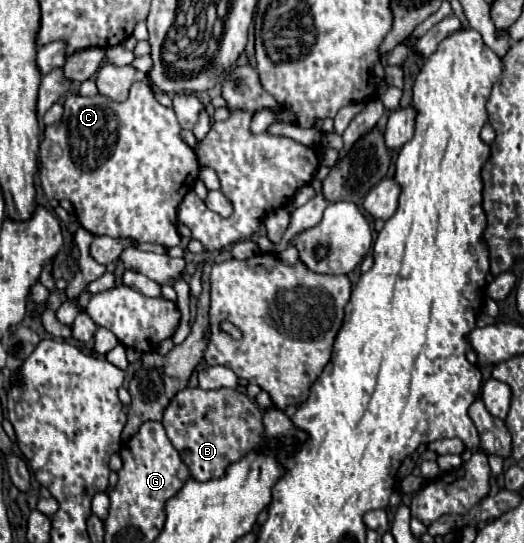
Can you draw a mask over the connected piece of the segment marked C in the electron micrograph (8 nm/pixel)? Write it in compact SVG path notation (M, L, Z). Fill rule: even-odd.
M132 83L126 101L112 101L104 95L68 95L62 121L44 129L40 143L40 181L48 199L68 199L74 205L80 225L92 235L134 239L156 245L180 245L176 209L194 187L200 165L192 147L180 139L180 123L170 107L156 101L144 83Z

